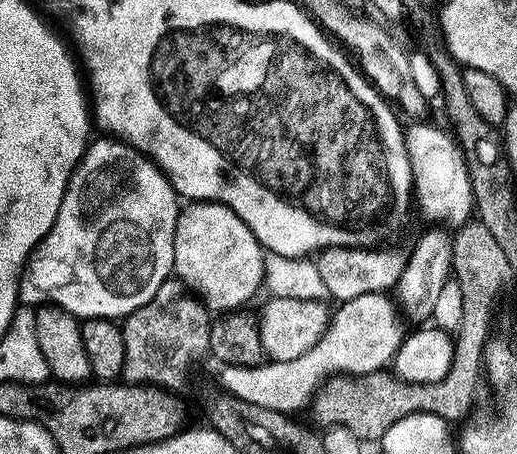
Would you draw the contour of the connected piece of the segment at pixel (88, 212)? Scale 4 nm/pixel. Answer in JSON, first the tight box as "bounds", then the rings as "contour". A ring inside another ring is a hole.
{"bounds":[19,136,183,320],"contour":[[[101,136],[101,139],[99,138],[90,145],[89,150],[83,156],[83,160],[77,165],[73,179],[69,181],[69,187],[63,200],[63,208],[59,208],[59,220],[55,220],[55,228],[51,228],[47,237],[37,245],[37,251],[30,256],[29,263],[25,266],[25,271],[21,277],[21,297],[19,299],[22,307],[58,306],[71,312],[79,320],[92,320],[94,318],[124,320],[131,317],[135,312],[139,312],[139,308],[151,304],[151,300],[155,300],[155,292],[159,292],[159,288],[163,288],[163,284],[174,277],[176,228],[183,211],[182,199],[177,195],[175,188],[164,172],[135,147],[129,146],[113,136]]]}

